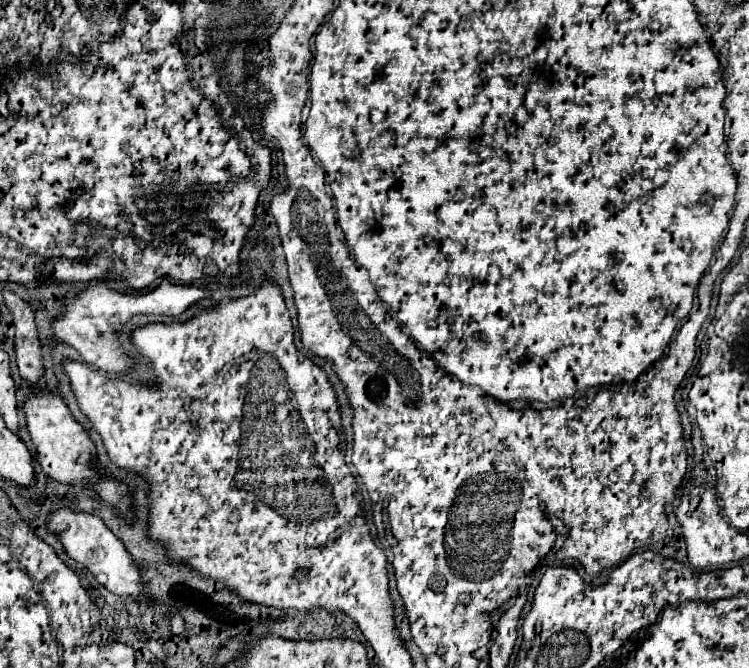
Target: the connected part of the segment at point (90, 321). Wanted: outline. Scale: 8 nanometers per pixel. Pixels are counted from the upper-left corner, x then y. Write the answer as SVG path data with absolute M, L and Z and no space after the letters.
M162 279L162 283L152 289L152 291L142 291L142 293L118 293L114 289L108 289L104 283L86 287L80 293L66 293L62 299L62 315L58 315L52 321L52 331L54 335L72 345L80 357L90 363L96 365L102 371L108 373L122 373L124 369L130 367L128 357L122 353L118 341L116 341L116 331L120 331L120 325L124 321L128 321L132 315L170 315L170 317L178 317L186 307L194 305L198 299L208 297L208 293L200 287L194 285L176 285L168 279Z

